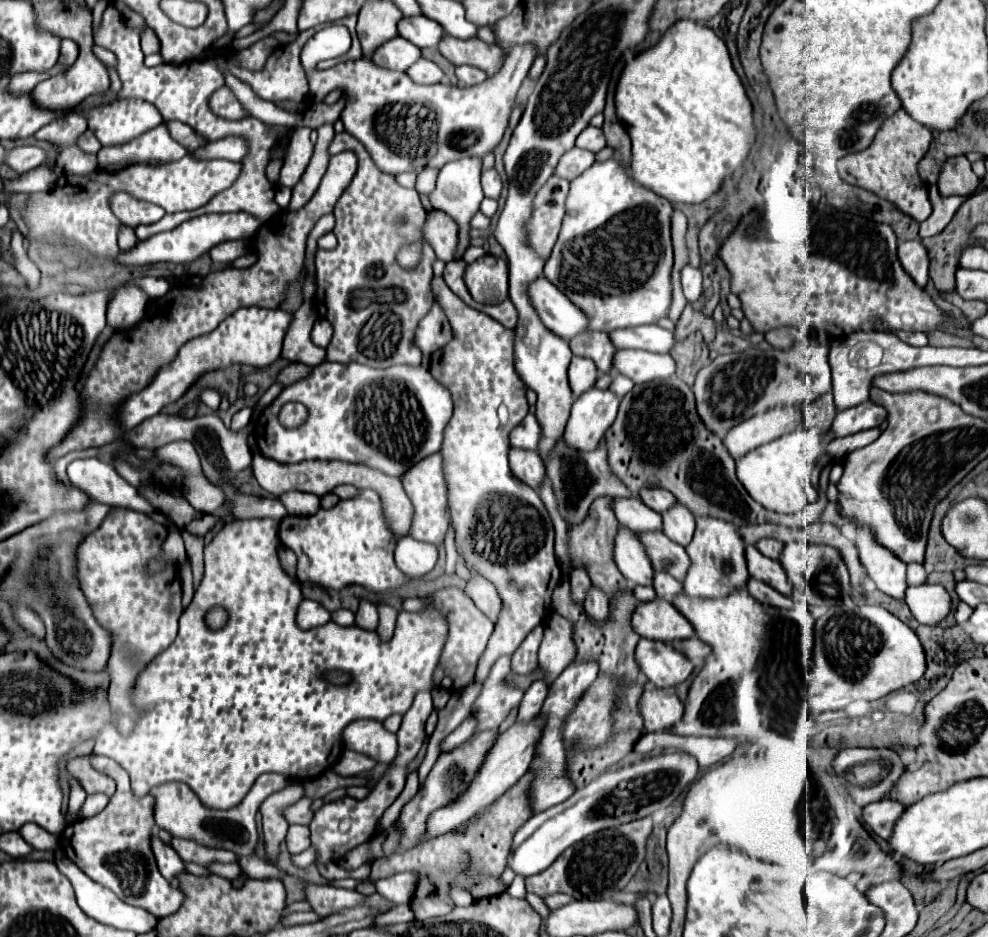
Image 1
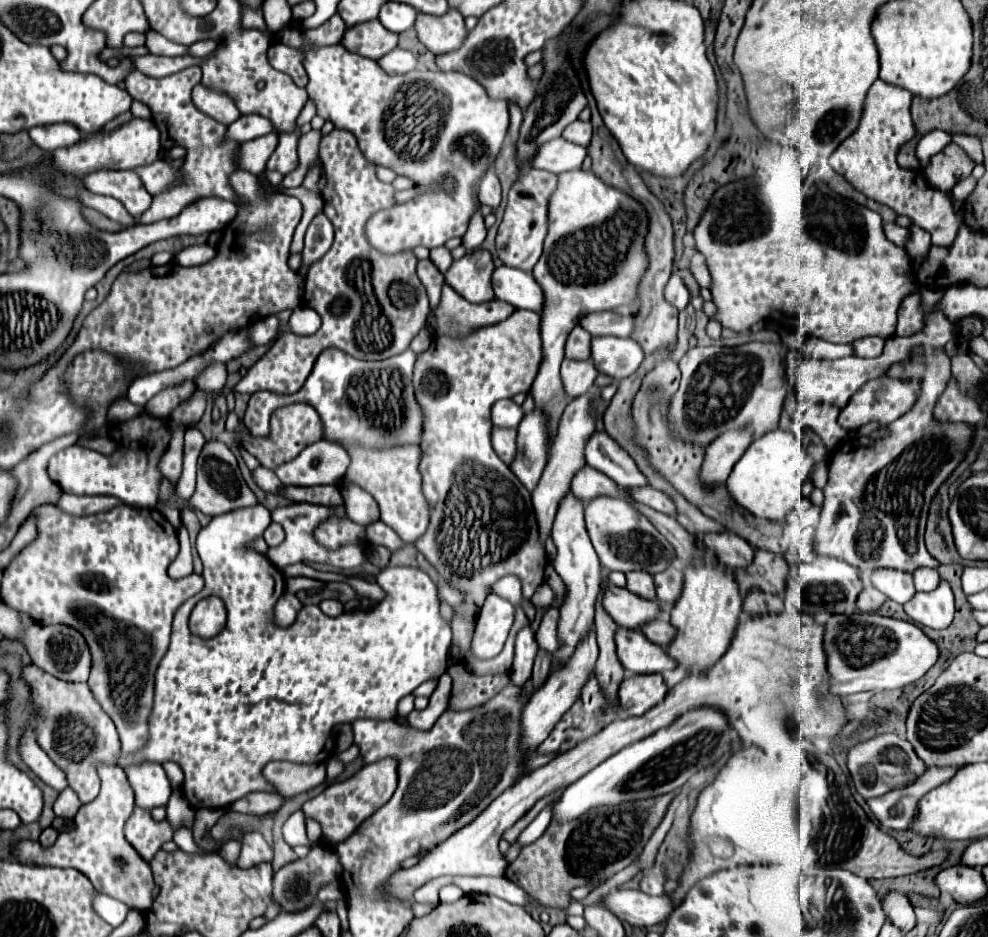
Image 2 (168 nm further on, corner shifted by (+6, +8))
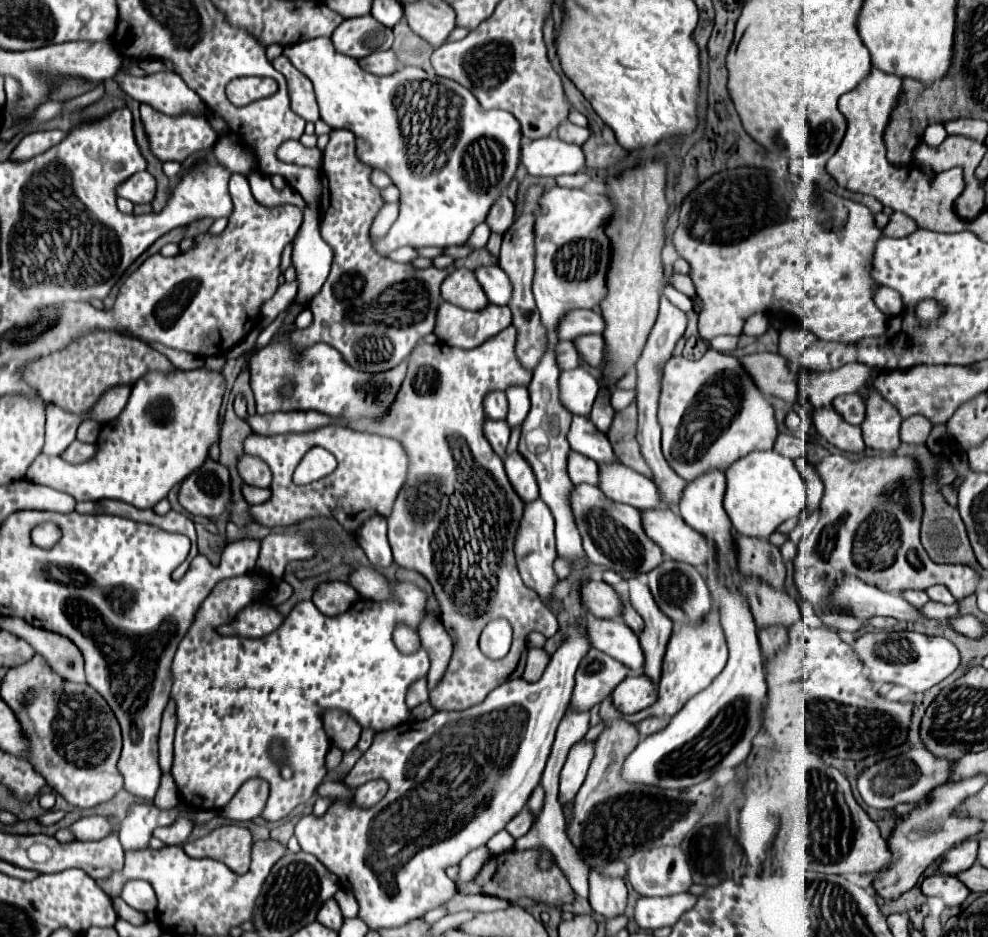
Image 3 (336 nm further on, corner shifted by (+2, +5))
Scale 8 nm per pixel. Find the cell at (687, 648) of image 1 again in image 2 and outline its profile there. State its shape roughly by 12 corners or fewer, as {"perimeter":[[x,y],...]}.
{"perimeter":[[658,616],[656,624],[640,628],[650,642],[662,648],[676,636],[668,618]]}

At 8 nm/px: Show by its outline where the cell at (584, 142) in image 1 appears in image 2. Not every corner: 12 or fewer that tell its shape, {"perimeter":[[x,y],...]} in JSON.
{"perimeter":[[574,120],[564,128],[562,138],[588,146],[592,124]]}

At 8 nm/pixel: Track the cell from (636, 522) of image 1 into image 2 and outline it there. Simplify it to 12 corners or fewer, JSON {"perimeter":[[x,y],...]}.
{"perimeter":[[582,468],[570,488],[588,502],[596,496],[620,496],[614,480],[596,468]]}

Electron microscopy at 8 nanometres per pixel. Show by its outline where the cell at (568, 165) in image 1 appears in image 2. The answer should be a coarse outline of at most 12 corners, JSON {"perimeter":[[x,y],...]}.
{"perimeter":[[554,138],[530,160],[530,168],[554,174],[580,168],[586,148]]}

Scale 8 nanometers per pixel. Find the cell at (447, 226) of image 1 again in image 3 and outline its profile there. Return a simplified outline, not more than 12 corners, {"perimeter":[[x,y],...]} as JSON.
{"perimeter":[[284,47],[320,119],[400,189],[374,251],[464,245],[516,173],[516,117],[422,69]]}

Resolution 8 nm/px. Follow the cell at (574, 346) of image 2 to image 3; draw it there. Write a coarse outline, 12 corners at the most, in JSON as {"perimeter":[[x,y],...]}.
{"perimeter":[[574,341],[558,345],[558,363],[564,369],[580,365]]}

